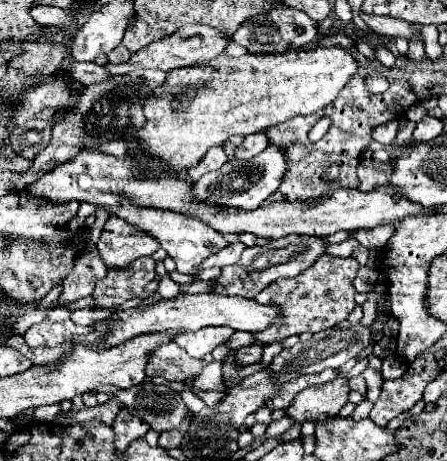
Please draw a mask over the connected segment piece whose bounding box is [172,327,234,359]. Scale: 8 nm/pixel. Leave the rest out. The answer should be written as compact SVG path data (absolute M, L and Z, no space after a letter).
M210 327L210 329L200 329L196 333L178 333L178 335L172 337L172 341L178 347L182 347L190 357L202 359L206 353L212 353L214 347L228 341L228 337L232 333L234 333L234 329Z

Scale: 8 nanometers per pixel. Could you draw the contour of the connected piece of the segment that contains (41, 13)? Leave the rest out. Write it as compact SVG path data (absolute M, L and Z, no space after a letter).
M38 5L32 9L32 17L38 25L59 25L73 38L79 27L76 21L62 8L52 5Z

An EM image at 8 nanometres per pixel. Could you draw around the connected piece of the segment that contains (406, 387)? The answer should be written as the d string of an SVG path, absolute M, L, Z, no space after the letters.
M408 369L408 377L396 381L384 381L382 393L374 403L374 409L370 411L370 419L376 425L384 427L390 419L400 415L402 411L412 409L418 403L418 387L410 387L410 381L412 385L418 383L416 375L410 375L410 369Z

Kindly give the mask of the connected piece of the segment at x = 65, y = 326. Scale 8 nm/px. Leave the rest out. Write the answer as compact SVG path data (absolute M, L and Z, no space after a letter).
M44 319L38 325L32 325L24 333L24 341L30 347L58 347L64 341L68 341L74 335L87 335L92 331L91 327L74 324L72 321L54 323L50 319Z

